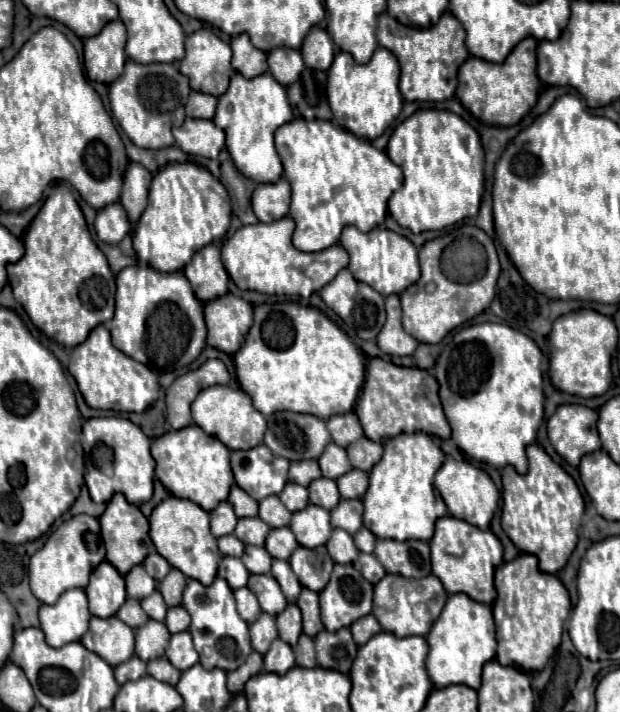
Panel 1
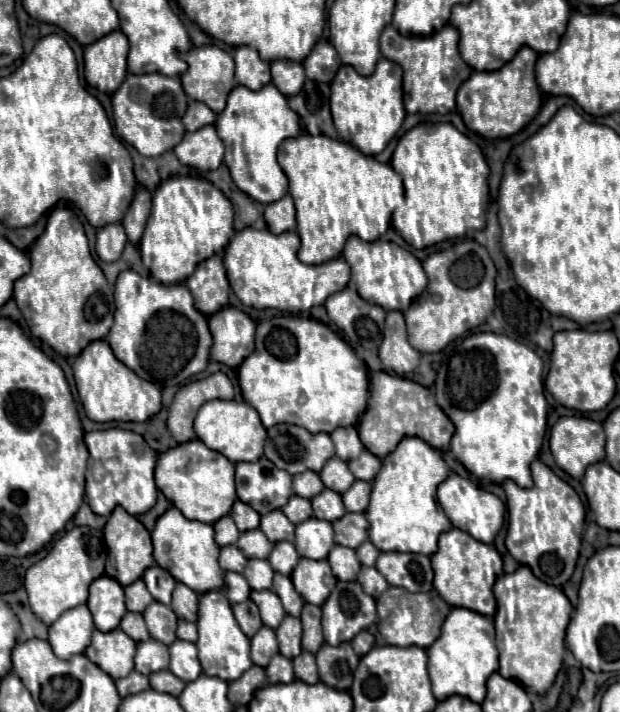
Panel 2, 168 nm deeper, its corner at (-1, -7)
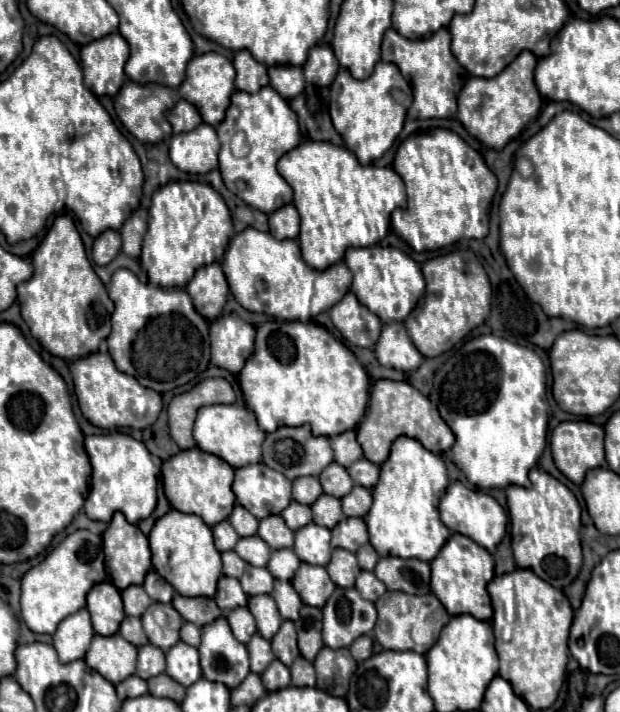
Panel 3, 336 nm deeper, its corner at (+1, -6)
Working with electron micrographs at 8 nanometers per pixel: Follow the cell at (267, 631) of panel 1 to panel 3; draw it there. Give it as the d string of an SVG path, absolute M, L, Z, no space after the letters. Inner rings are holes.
M255 633L251 637L251 641L247 643L247 651L251 657L251 671L253 673L263 673L265 667L275 659L275 655L271 651L271 643L267 639L263 639L259 633Z

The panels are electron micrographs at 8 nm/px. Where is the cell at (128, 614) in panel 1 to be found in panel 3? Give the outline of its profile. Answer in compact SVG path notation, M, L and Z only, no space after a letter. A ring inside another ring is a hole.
M125 617L121 627L119 627L119 633L129 641L133 643L135 647L141 647L141 645L147 645L149 639L143 631L143 625L141 625L141 619L139 617Z

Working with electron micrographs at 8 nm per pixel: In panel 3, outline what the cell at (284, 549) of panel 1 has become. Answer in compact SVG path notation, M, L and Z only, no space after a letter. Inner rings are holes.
M279 549L279 551L273 551L271 553L271 559L267 563L267 569L271 571L271 575L275 579L281 579L281 581L291 581L295 571L299 569L301 561L299 557L293 553L293 549Z

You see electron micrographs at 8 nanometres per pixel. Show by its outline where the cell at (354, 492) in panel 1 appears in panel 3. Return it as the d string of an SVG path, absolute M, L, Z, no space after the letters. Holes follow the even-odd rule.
M355 485L351 489L351 493L341 499L341 505L343 505L343 513L347 517L365 517L371 507L371 491Z

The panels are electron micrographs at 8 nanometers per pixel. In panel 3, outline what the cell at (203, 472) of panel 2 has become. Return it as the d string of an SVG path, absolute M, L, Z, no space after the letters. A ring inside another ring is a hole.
M199 447L179 451L177 455L163 461L161 465L163 489L165 489L169 503L181 513L199 515L209 527L227 519L233 511L233 505L235 505L235 493L231 491L233 473L235 471L229 463L225 463L213 453L201 451Z

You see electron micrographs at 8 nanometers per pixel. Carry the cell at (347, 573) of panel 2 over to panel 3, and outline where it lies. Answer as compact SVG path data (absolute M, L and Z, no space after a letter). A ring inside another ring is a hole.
M333 549L331 561L327 565L327 573L331 575L333 583L339 587L353 587L355 585L355 577L359 573L359 563L355 553L351 551L343 551L343 549Z

